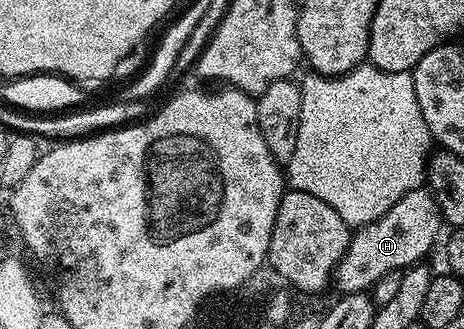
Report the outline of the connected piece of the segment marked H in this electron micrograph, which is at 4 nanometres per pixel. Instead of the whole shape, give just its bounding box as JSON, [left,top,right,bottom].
[336,186,444,293]

